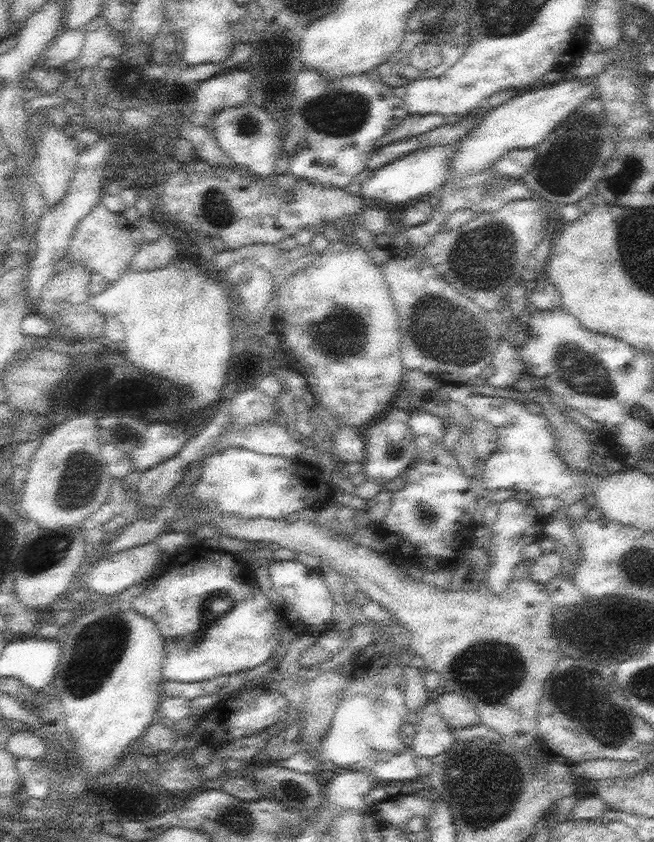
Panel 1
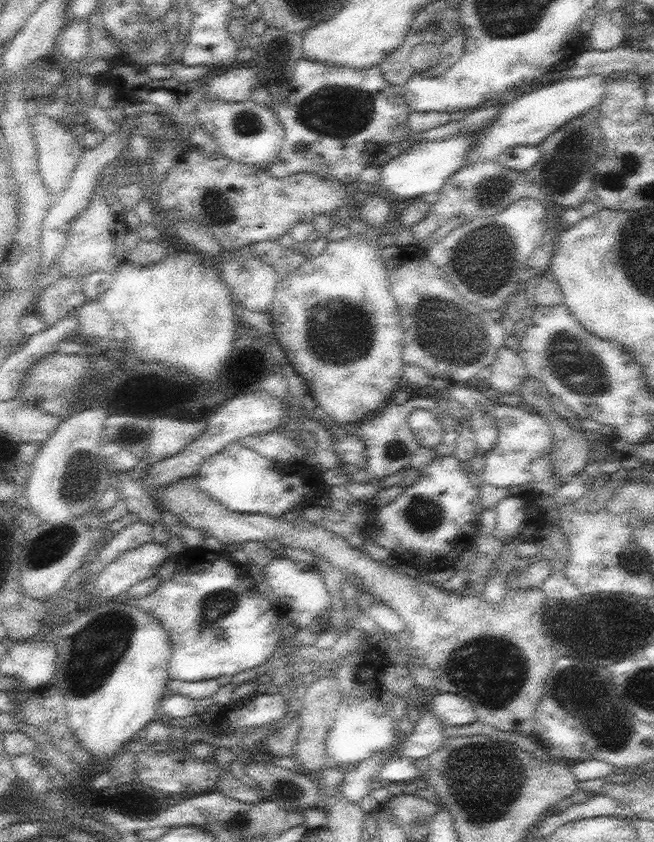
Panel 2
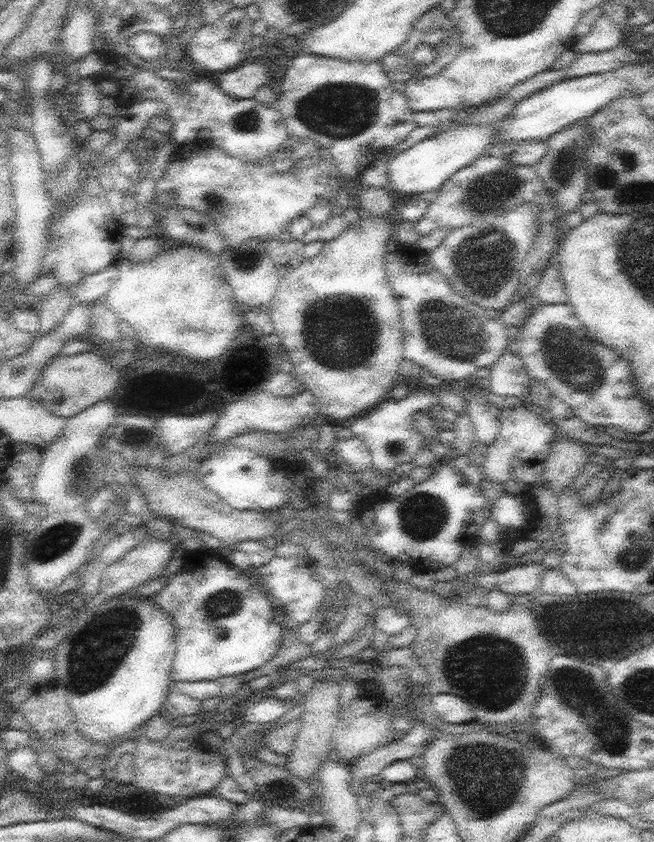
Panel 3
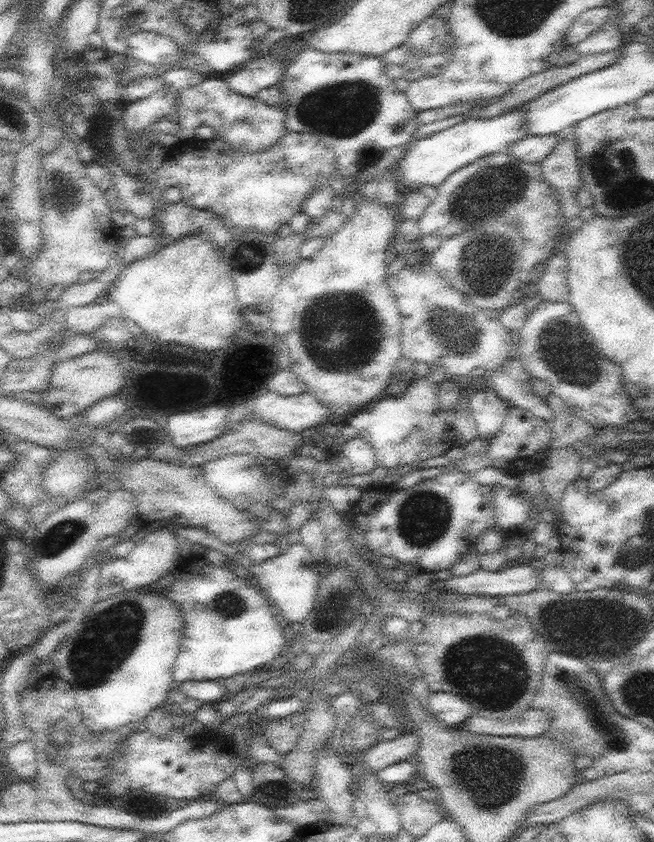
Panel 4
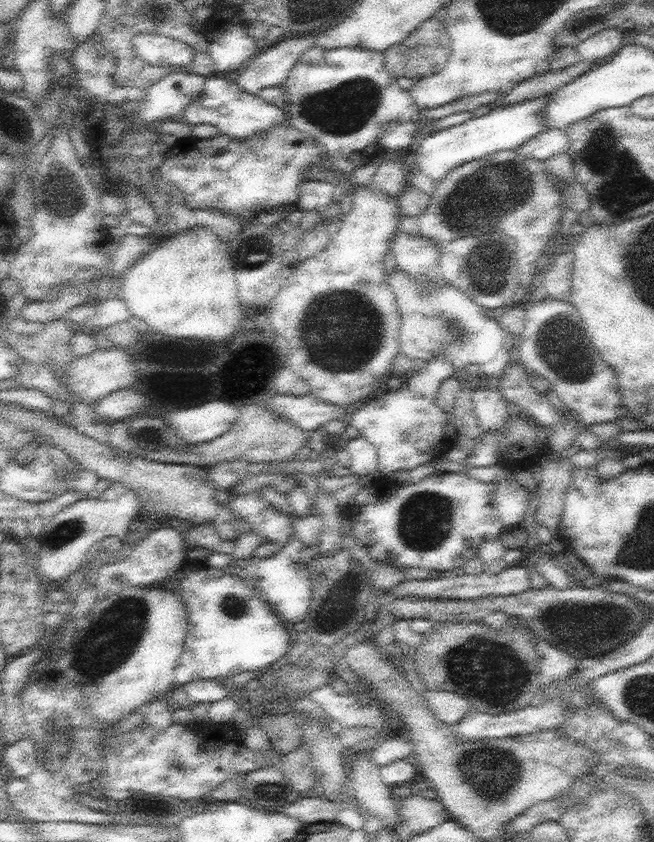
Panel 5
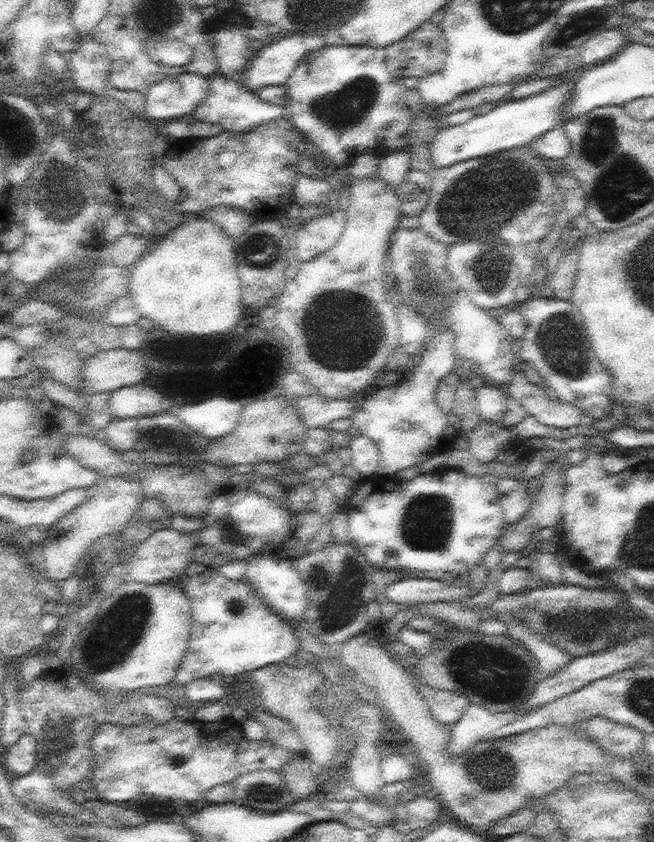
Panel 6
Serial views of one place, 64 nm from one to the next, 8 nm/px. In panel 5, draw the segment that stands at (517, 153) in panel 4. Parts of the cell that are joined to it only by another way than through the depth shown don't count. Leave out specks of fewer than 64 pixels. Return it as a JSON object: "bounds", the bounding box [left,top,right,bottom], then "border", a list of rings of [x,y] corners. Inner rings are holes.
{"bounds":[517,129,570,161],"border":[[[566,129],[544,130],[528,142],[520,145],[517,152],[526,158],[536,158],[545,161],[546,159],[562,153],[569,148],[570,136]]]}

